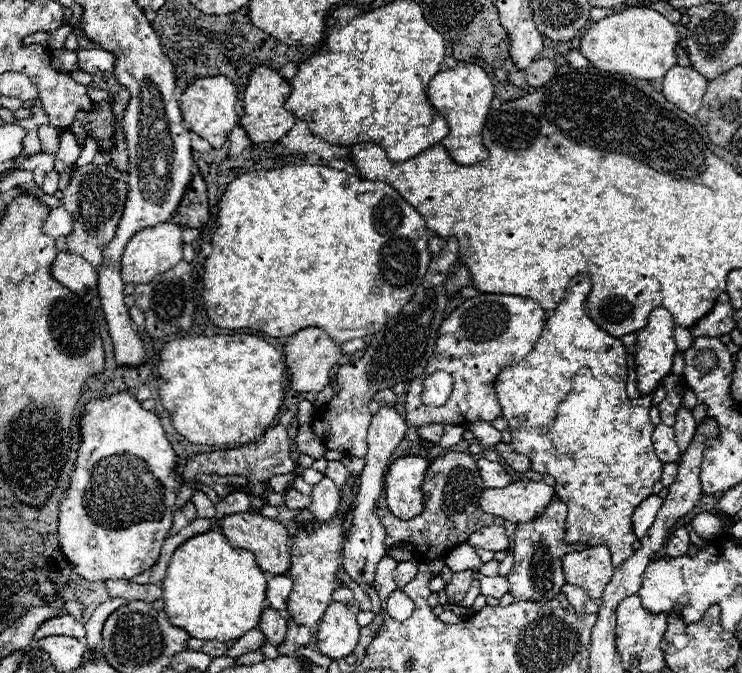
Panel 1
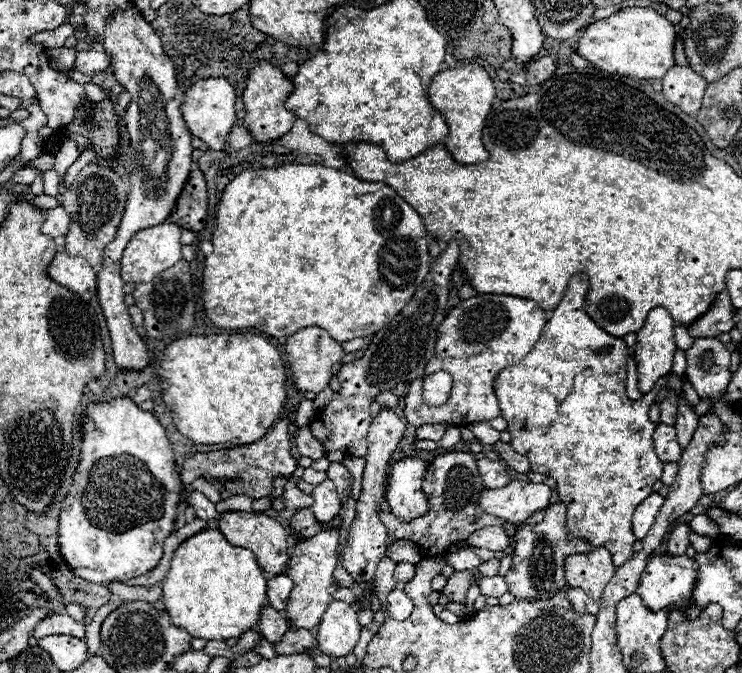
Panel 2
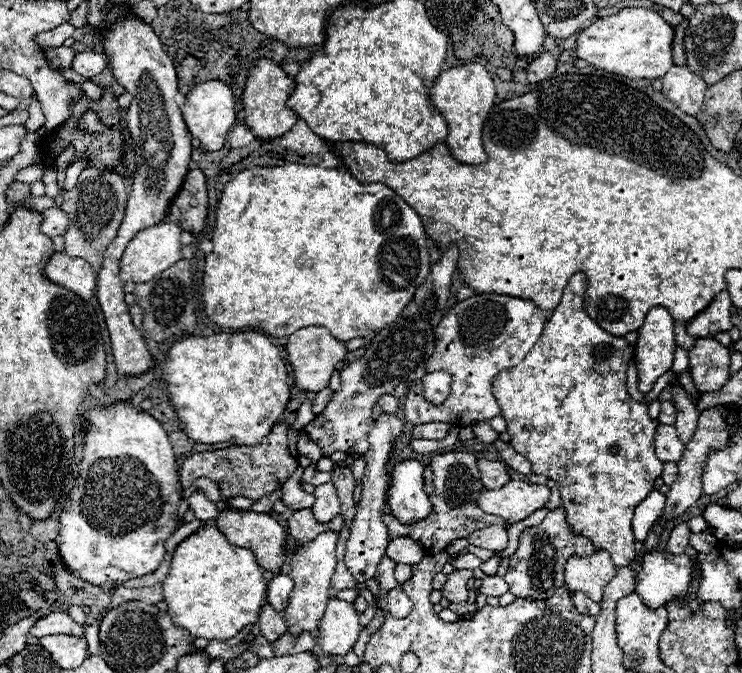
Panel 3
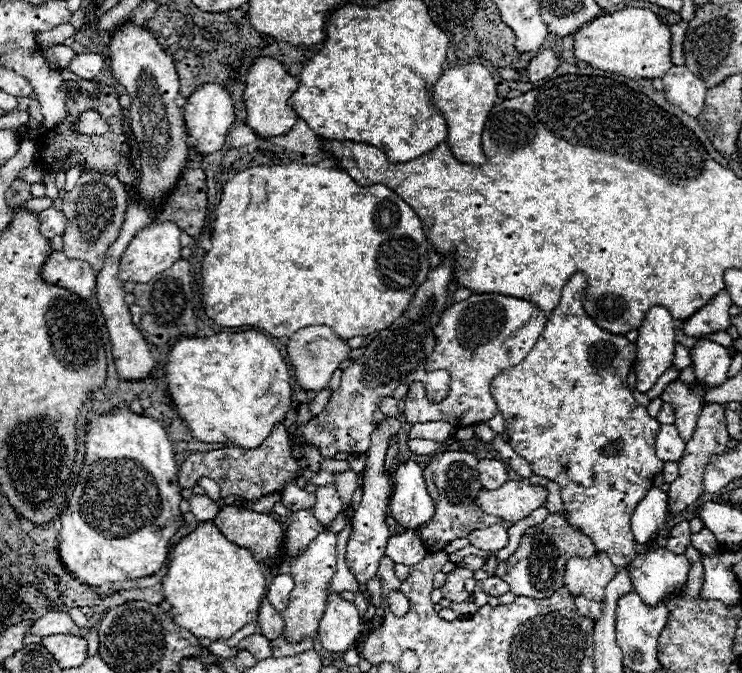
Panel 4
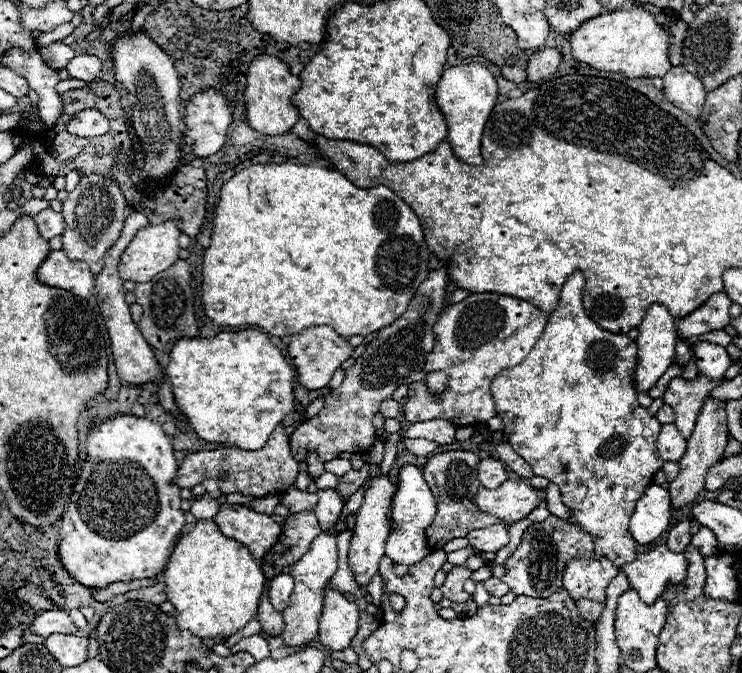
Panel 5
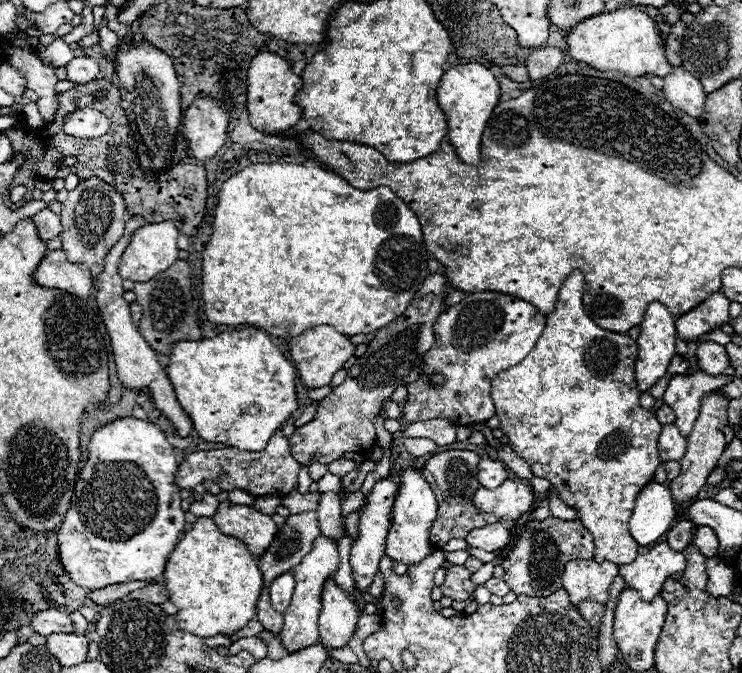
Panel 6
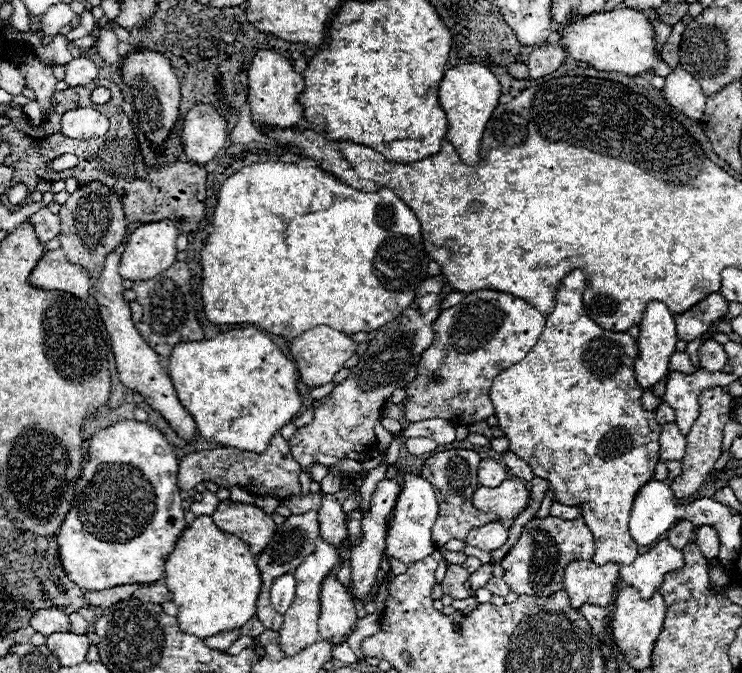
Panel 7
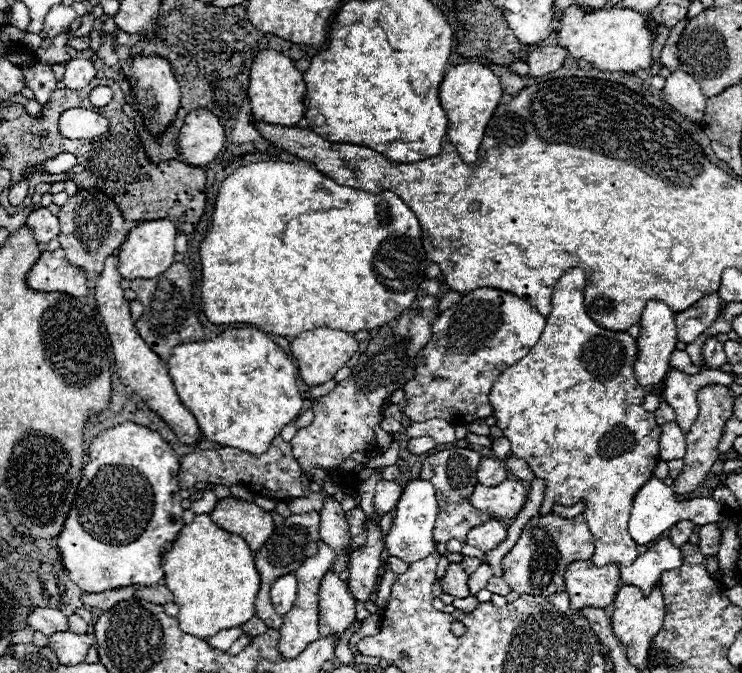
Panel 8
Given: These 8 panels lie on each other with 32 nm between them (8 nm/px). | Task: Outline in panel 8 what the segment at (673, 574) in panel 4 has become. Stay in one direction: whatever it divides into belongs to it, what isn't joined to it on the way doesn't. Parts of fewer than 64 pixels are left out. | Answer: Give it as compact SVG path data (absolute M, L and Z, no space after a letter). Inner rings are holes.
M668 538L658 540L648 552L640 554L630 566L620 566L620 580L628 586L636 586L648 596L654 586L660 584L662 572L682 566L682 552Z

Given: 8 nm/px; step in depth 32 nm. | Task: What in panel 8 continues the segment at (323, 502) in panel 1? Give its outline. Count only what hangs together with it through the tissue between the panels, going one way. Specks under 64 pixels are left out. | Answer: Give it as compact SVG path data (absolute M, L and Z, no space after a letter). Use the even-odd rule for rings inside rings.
M332 496L324 500L324 506L320 510L320 538L336 550L338 560L334 564L334 572L342 572L348 566L348 554L352 548L346 514Z

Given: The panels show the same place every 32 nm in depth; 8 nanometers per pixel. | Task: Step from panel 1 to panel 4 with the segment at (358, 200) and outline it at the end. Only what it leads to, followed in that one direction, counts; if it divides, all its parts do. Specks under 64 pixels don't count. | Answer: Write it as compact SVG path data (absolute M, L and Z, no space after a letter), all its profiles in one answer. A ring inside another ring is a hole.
M284 164L284 166L254 166L248 170L238 172L230 182L222 188L220 204L216 206L216 220L214 220L214 232L212 232L212 250L204 258L204 270L202 270L202 302L208 318L212 318L218 326L226 328L240 328L240 326L252 326L260 328L276 338L292 336L300 328L306 326L328 326L332 332L342 338L350 340L354 336L368 336L372 332L384 330L388 324L392 324L410 304L416 288L426 280L430 272L430 260L428 260L430 244L422 230L422 222L416 216L416 212L388 186L384 184L372 184L372 186L358 186L344 170L336 168L320 168L310 164Z

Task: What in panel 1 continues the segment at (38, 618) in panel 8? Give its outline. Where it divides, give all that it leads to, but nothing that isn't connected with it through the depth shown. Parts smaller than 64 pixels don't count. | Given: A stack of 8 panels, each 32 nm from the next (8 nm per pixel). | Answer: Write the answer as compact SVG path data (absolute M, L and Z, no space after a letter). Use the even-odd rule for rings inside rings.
M62 614L52 620L46 620L46 624L42 624L34 634L34 640L40 640L42 636L74 636L78 640L84 640L86 630L84 630L84 624L74 616Z

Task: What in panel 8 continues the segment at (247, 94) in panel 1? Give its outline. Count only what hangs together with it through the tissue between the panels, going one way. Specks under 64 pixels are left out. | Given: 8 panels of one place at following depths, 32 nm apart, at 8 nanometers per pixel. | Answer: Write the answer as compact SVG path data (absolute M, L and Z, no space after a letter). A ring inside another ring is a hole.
M262 50L256 54L252 68L250 68L250 86L248 98L252 106L252 118L266 124L280 124L280 126L294 126L298 120L304 118L304 104L302 98L306 94L302 72L294 68L294 62L276 50Z

